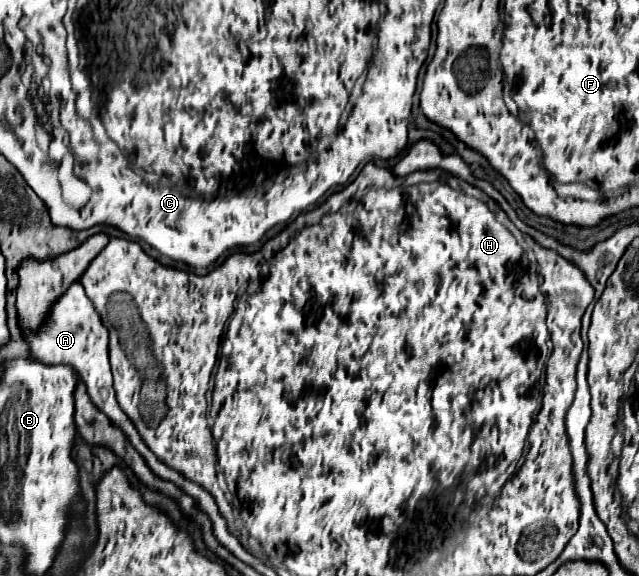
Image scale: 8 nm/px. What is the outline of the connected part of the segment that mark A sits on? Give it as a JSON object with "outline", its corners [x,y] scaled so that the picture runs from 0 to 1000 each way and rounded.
{"outline":[[[127,491],[111,495],[105,509],[92,516],[92,523],[86,523],[74,557],[64,564],[64,571],[55,582],[42,578],[39,571],[33,575],[36,575],[36,585],[42,585],[42,595],[49,599],[49,616],[58,627],[74,630],[74,634],[92,634],[92,630],[111,634],[121,648],[127,648],[127,658],[136,668],[142,696],[161,717],[167,717],[174,731],[192,741],[192,714],[186,710],[186,700],[180,696],[177,655],[174,655],[174,634],[171,634],[171,606],[167,606],[171,575],[158,561],[158,550],[149,540],[139,516],[133,512],[133,502],[127,498]]]}

